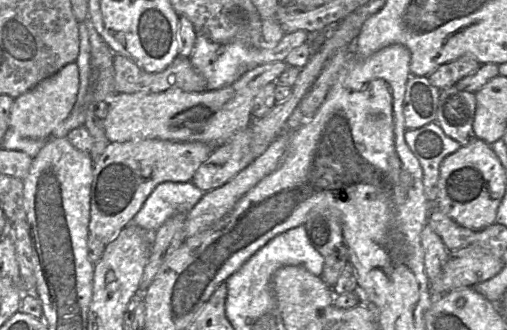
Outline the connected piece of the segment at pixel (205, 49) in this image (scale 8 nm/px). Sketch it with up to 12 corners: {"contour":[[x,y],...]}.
{"contour":[[197,34],[190,60],[207,90],[252,69],[242,41],[222,44]]}

